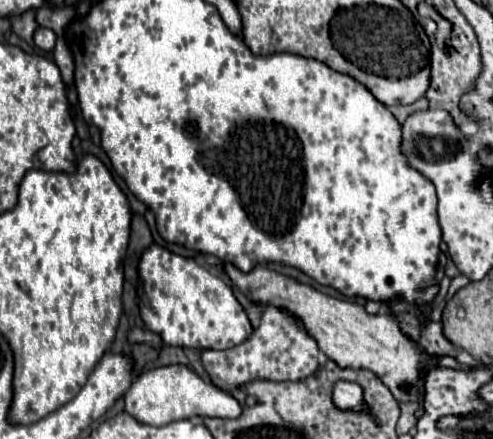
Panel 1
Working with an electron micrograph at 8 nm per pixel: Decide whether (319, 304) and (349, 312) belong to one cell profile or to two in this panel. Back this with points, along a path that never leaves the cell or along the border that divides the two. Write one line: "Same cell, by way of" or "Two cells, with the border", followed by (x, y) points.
Same cell, by way of (334, 313)

